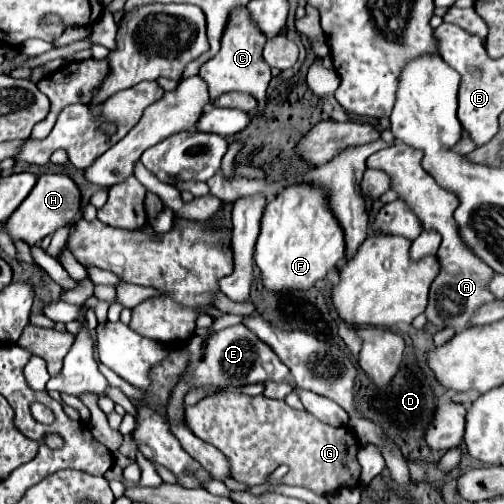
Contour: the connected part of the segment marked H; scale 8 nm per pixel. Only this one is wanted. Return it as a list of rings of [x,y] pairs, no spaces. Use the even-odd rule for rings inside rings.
[[[43,174],[39,176],[33,192],[25,198],[25,204],[21,204],[21,208],[17,208],[17,212],[13,212],[13,216],[9,216],[9,220],[3,222],[3,228],[13,242],[23,240],[29,246],[35,246],[39,240],[53,234],[61,226],[71,224],[79,210],[81,210],[81,194],[75,182],[65,174]]]

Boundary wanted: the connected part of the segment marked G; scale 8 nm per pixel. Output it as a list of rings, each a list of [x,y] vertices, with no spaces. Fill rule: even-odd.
[[[225,390],[187,406],[185,424],[197,438],[219,448],[231,462],[233,478],[249,488],[269,482],[271,472],[279,464],[289,466],[283,484],[303,486],[319,496],[359,484],[361,466],[357,462],[357,438],[353,430],[323,424],[307,410],[295,410],[283,400]]]

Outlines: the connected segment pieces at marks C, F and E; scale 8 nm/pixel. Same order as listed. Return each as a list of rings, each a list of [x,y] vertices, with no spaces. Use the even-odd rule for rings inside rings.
[[[241,6],[241,8],[231,12],[229,22],[227,22],[225,32],[223,32],[223,38],[221,38],[221,50],[217,52],[217,56],[213,56],[209,62],[205,62],[199,68],[199,76],[209,84],[211,100],[221,96],[223,92],[237,90],[237,92],[253,94],[253,98],[258,102],[257,109],[248,112],[251,119],[263,110],[263,106],[265,106],[265,90],[267,90],[269,80],[271,80],[271,68],[263,60],[265,42],[267,42],[267,38],[257,28],[257,24],[251,20],[251,14],[249,14],[247,6]]]
[[[291,184],[267,204],[253,254],[253,262],[261,270],[261,282],[267,290],[309,290],[327,272],[335,270],[343,258],[343,230],[329,210],[323,190],[309,184]]]
[[[243,324],[225,328],[217,334],[213,334],[207,342],[205,352],[201,352],[199,336],[191,336],[187,340],[187,348],[193,354],[193,358],[189,362],[189,370],[193,370],[193,376],[195,376],[191,382],[191,388],[213,384],[213,386],[225,390],[225,388],[241,388],[247,384],[265,384],[269,380],[273,380],[273,382],[289,380],[289,368],[279,360],[279,356],[263,340],[259,340]],[[199,354],[201,354],[201,358],[199,358]]]

